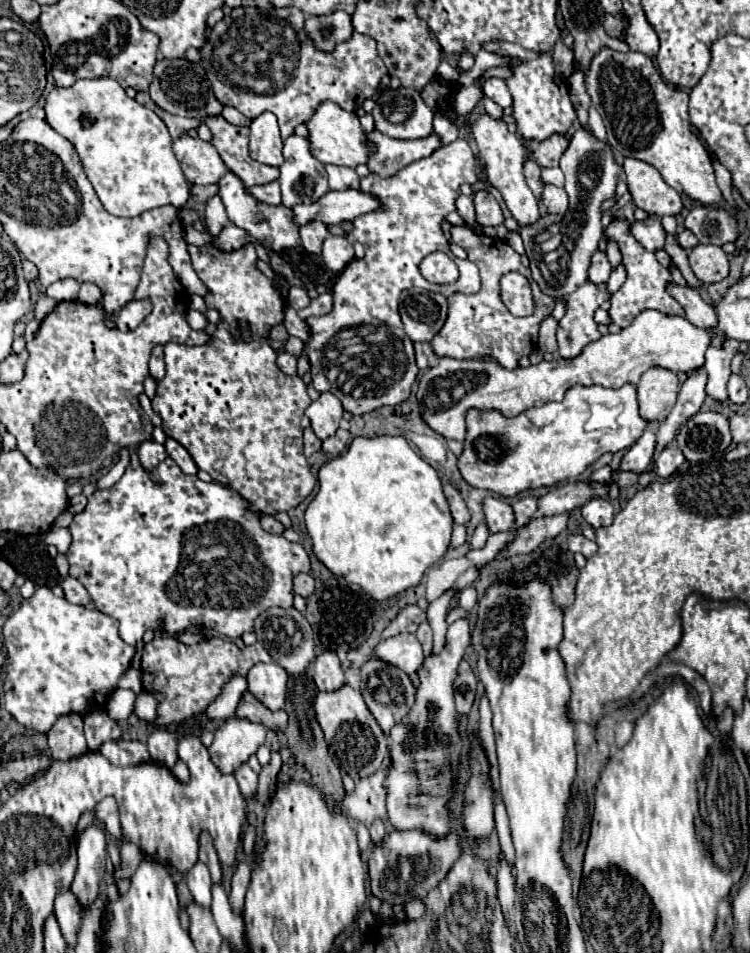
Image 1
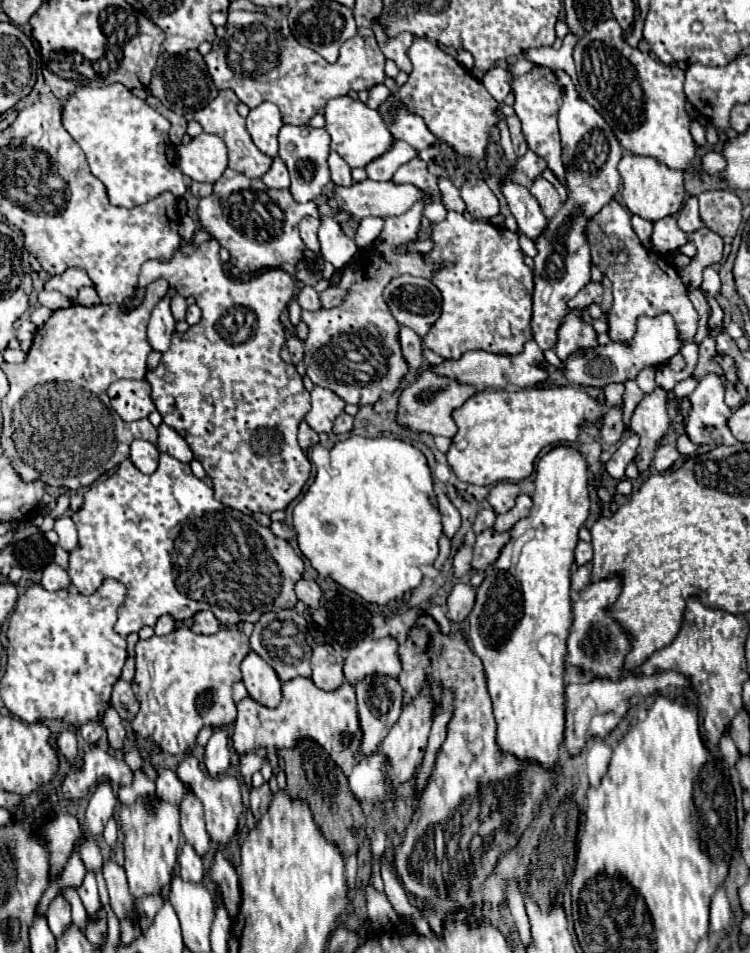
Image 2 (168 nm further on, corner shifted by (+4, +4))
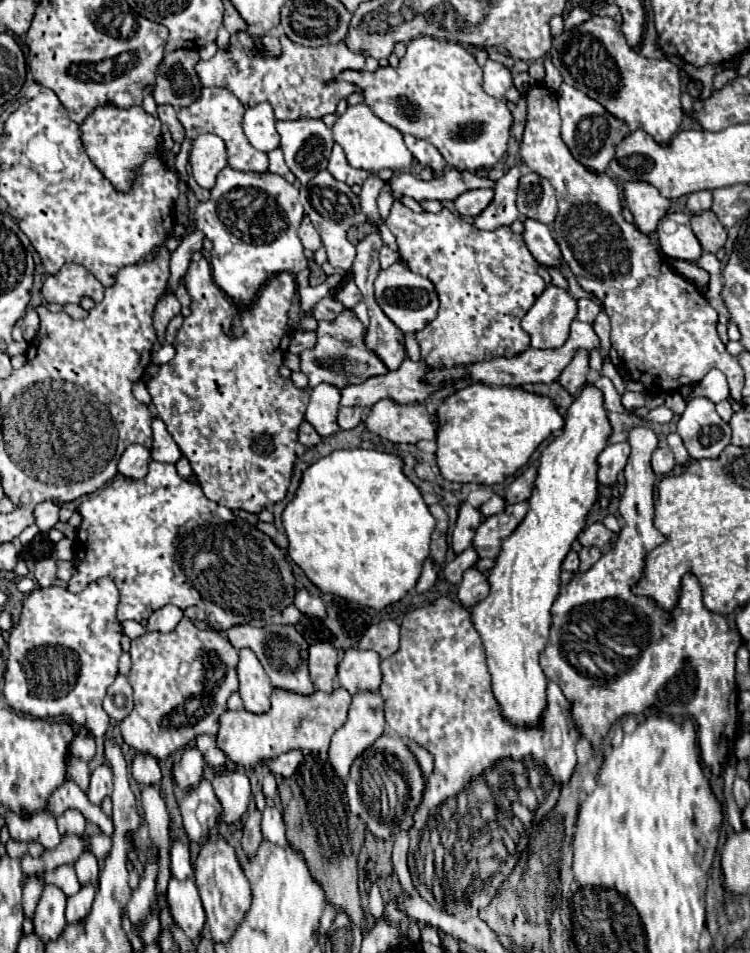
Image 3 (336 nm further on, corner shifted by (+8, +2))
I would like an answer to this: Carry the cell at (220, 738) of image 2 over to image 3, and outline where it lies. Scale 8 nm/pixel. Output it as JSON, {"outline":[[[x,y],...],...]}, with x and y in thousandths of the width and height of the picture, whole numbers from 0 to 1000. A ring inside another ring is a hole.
{"outline":[[[249,785],[241,797],[231,802],[228,814],[241,829],[252,829],[255,825],[265,823],[265,818],[271,816],[271,806],[273,806],[271,791],[263,785]]]}

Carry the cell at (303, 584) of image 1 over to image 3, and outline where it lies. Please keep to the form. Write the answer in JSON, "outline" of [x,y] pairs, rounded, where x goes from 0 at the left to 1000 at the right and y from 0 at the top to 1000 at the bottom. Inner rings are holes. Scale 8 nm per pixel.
{"outline":[[[399,619],[393,623],[393,636],[401,644],[409,644],[409,646],[423,646],[423,648],[433,648],[433,634],[425,625],[417,625],[412,623],[409,619]]]}

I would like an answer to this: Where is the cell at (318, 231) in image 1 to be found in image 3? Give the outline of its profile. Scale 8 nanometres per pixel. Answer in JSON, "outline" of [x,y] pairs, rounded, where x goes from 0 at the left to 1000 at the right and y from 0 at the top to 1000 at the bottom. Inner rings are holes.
{"outline":[[[407,227],[404,229],[404,233],[401,233],[401,239],[399,239],[399,250],[401,250],[401,254],[404,254],[404,258],[409,260],[409,262],[423,262],[423,260],[428,260],[428,248],[425,248],[425,243],[417,239],[417,235],[415,235],[415,231]]]}

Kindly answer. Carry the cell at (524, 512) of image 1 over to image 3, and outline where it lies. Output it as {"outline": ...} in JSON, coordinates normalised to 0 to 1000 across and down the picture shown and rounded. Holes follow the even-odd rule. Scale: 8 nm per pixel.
{"outline":[[[703,527],[679,529],[668,539],[652,541],[633,558],[631,575],[636,577],[639,586],[663,586],[668,579],[668,569],[692,552],[705,535]]]}

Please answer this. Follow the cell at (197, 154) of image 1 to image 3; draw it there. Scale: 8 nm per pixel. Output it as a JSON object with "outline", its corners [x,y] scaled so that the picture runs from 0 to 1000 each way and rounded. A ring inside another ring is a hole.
{"outline":[[[268,141],[257,147],[252,172],[260,191],[268,197],[281,199],[287,195],[289,183],[303,174],[300,149],[289,141]]]}

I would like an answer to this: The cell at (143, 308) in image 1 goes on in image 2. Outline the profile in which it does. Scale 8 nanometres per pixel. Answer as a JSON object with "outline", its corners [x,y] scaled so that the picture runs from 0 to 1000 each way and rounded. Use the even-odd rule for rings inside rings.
{"outline":[[[276,252],[268,258],[252,254],[244,256],[223,277],[193,275],[185,288],[185,302],[175,317],[161,321],[161,327],[169,329],[183,323],[193,313],[193,302],[215,290],[236,308],[260,313],[263,319],[249,325],[249,340],[260,342],[247,350],[233,350],[225,367],[215,374],[215,382],[204,390],[196,390],[196,401],[204,407],[201,420],[217,437],[217,443],[247,460],[260,483],[271,487],[276,499],[284,504],[284,514],[292,527],[300,527],[300,531],[311,531],[324,539],[361,539],[367,535],[380,535],[383,529],[401,518],[401,512],[415,499],[415,485],[396,466],[396,447],[415,426],[412,411],[404,407],[404,399],[393,384],[377,380],[372,374],[372,367],[380,361],[372,329],[391,313],[393,296],[372,281],[348,283],[332,292],[308,292],[292,271],[292,260],[289,252]],[[319,346],[321,355],[313,355]]]}

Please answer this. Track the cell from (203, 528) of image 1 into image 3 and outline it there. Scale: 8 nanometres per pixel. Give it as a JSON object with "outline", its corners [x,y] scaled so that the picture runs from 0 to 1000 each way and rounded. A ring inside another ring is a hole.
{"outline":[[[201,485],[199,487],[199,495],[191,504],[172,504],[172,502],[153,502],[151,506],[145,506],[140,512],[135,512],[132,516],[127,516],[124,520],[116,520],[108,531],[105,531],[105,537],[111,541],[111,548],[103,556],[103,583],[100,583],[100,594],[103,594],[103,600],[95,604],[92,609],[92,615],[89,619],[92,621],[108,621],[113,619],[121,611],[132,609],[132,604],[143,604],[148,607],[156,617],[159,617],[159,634],[156,634],[156,651],[159,653],[167,653],[167,651],[180,651],[180,653],[188,653],[193,648],[199,648],[207,640],[217,638],[220,634],[233,634],[239,636],[241,640],[247,640],[249,636],[265,636],[273,644],[276,644],[276,655],[279,659],[289,661],[289,663],[300,663],[303,659],[313,657],[313,655],[332,655],[335,651],[343,651],[343,648],[353,648],[353,651],[361,651],[364,646],[372,646],[385,634],[391,634],[391,625],[393,625],[393,609],[391,609],[391,600],[388,600],[388,590],[383,588],[383,583],[364,571],[364,567],[345,558],[340,552],[329,550],[327,554],[327,546],[316,544],[308,535],[281,527],[271,516],[268,516],[268,510],[260,508],[260,506],[252,506],[252,504],[244,504],[233,489],[231,487],[209,487],[209,485]]]}

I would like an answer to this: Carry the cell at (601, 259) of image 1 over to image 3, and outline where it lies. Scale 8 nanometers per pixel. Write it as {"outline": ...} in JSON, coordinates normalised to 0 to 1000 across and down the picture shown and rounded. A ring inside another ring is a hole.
{"outline":[[[769,315],[769,323],[772,323],[769,336],[785,338],[785,340],[791,340],[791,336],[796,334],[796,329],[799,329],[799,325],[801,325],[791,315]]]}

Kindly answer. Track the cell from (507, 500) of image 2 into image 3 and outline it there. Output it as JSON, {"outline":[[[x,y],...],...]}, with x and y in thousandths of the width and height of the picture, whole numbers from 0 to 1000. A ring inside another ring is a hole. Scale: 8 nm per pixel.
{"outline":[[[708,487],[705,491],[700,491],[700,495],[673,512],[673,525],[676,529],[687,529],[687,527],[697,527],[708,520],[708,514],[711,514],[711,506],[716,502],[716,489]]]}

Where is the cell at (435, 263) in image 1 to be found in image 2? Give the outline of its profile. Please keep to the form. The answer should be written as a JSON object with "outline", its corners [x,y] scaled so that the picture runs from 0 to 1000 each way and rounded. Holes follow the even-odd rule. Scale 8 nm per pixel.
{"outline":[[[599,222],[591,233],[575,235],[575,239],[575,250],[580,252],[575,273],[596,281],[588,281],[577,292],[591,311],[591,325],[585,336],[564,355],[564,361],[593,376],[612,376],[625,367],[647,367],[673,374],[692,371],[697,361],[711,357],[711,285],[697,275],[689,246],[652,233],[628,233],[609,222]],[[663,336],[684,336],[679,353],[665,346]]]}

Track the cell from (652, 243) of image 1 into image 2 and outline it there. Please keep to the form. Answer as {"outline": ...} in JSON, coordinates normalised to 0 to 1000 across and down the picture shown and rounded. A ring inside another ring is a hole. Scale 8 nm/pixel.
{"outline":[[[900,227],[881,229],[871,233],[871,246],[868,246],[868,258],[879,267],[889,267],[905,258],[911,258],[919,252],[913,243],[905,241]]]}

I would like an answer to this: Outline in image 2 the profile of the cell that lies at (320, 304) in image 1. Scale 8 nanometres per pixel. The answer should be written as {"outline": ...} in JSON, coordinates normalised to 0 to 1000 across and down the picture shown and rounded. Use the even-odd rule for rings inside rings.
{"outline":[[[439,300],[428,306],[428,323],[447,323],[457,317],[457,304],[449,300]]]}

